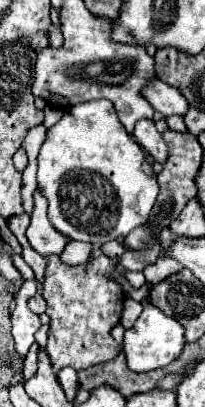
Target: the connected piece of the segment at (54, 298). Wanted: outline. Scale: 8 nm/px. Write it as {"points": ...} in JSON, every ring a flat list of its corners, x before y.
{"points":[[93,249,87,263,79,267,65,267,59,255,51,255,47,261,43,299,47,301,51,323,45,349,51,357,53,371,57,373,63,367,81,371,115,359,121,353,121,347,109,331,119,323,125,295,117,281,107,279,107,257,101,249]]}

